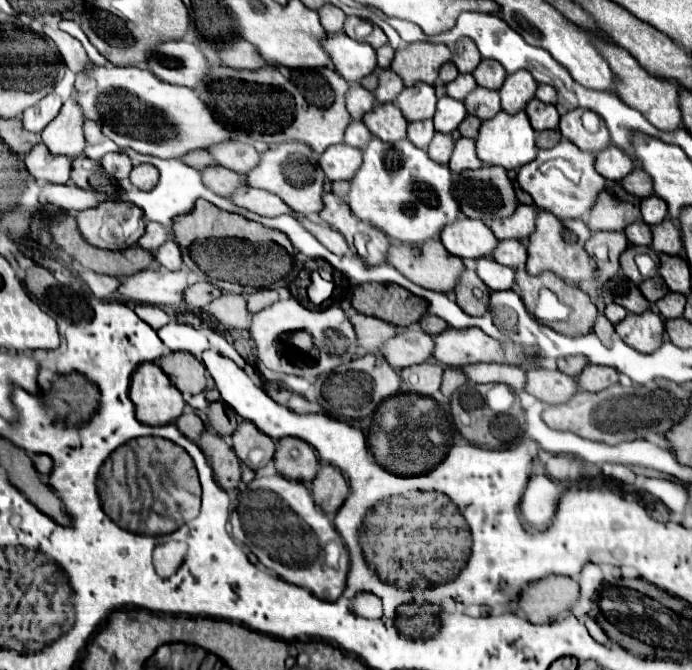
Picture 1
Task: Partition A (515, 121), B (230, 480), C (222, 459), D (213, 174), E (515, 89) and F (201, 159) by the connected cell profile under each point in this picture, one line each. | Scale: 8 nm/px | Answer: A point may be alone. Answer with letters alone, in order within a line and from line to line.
A
B C
D
E
F

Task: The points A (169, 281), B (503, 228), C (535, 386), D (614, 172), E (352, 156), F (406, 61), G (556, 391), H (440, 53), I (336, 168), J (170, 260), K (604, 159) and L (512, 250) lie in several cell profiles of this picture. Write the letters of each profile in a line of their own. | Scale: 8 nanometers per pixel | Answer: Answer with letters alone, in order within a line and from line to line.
A
B
C G
D K
E I
F H
J
L

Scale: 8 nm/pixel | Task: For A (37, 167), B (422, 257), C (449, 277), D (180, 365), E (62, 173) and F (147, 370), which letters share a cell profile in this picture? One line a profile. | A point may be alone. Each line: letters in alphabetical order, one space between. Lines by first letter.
A E
B C
D
F

